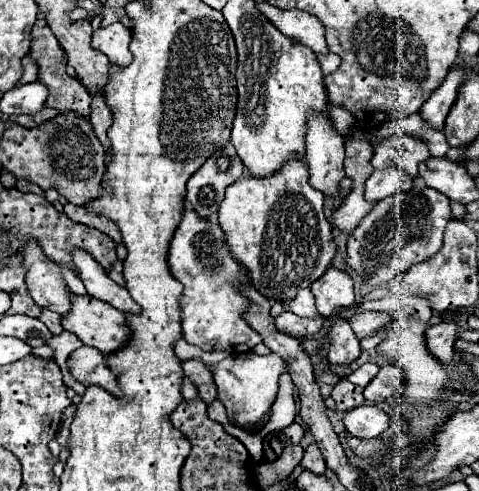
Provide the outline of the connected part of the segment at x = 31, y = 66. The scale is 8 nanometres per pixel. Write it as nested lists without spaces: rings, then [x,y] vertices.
[[[24,57],[22,59],[22,77],[18,83],[32,83],[38,79],[38,69],[36,69],[36,63],[32,61],[32,57]]]

